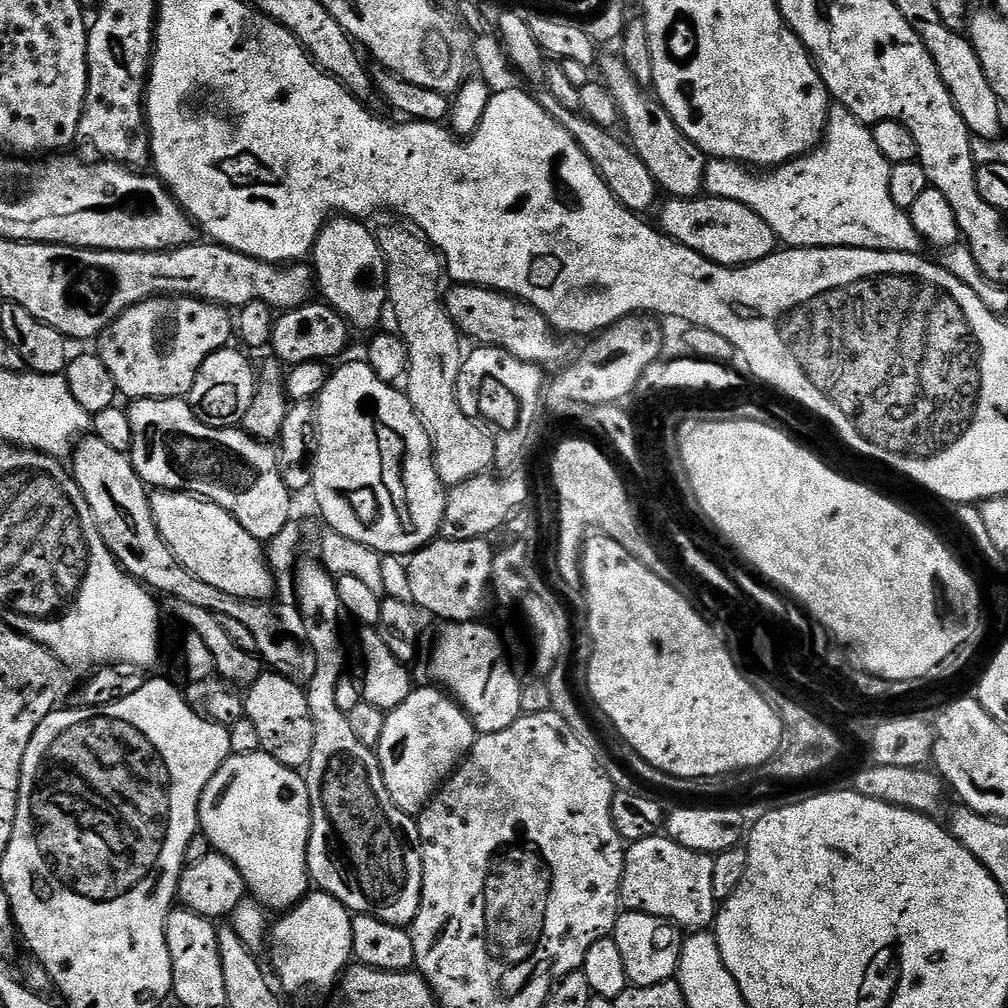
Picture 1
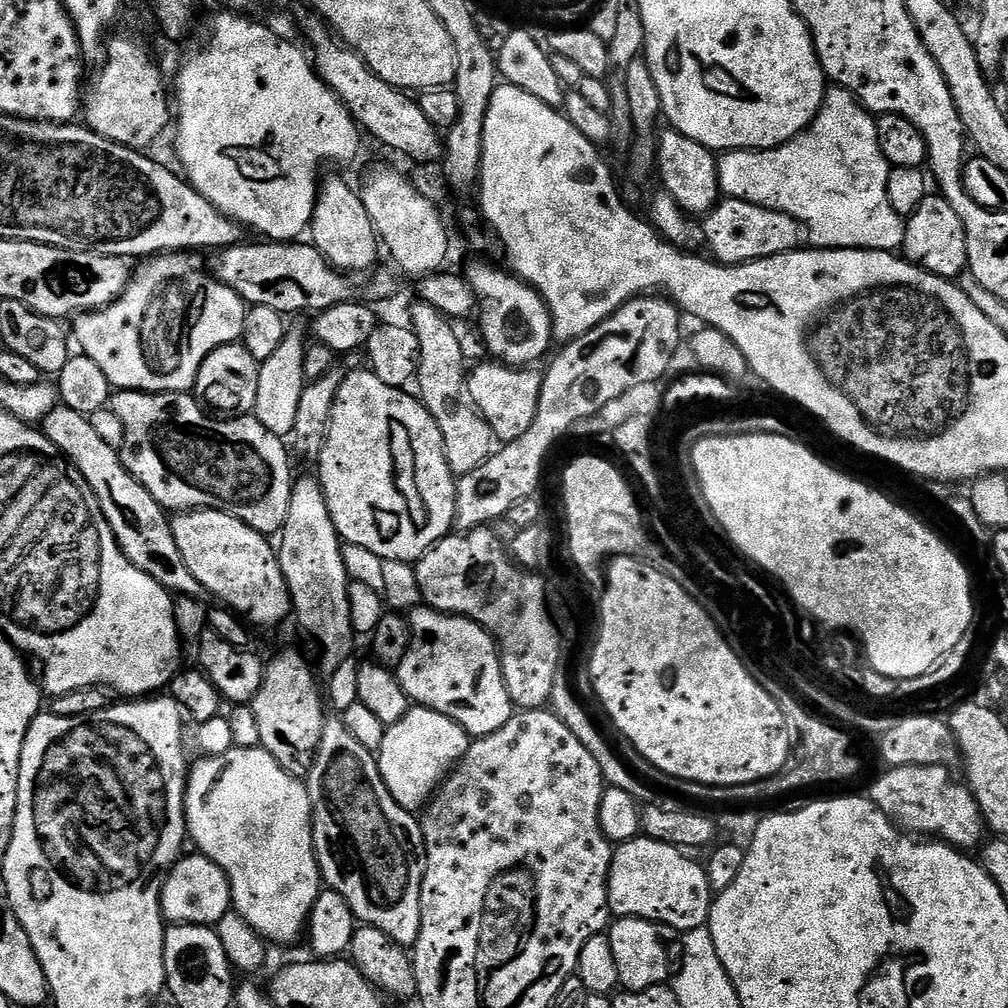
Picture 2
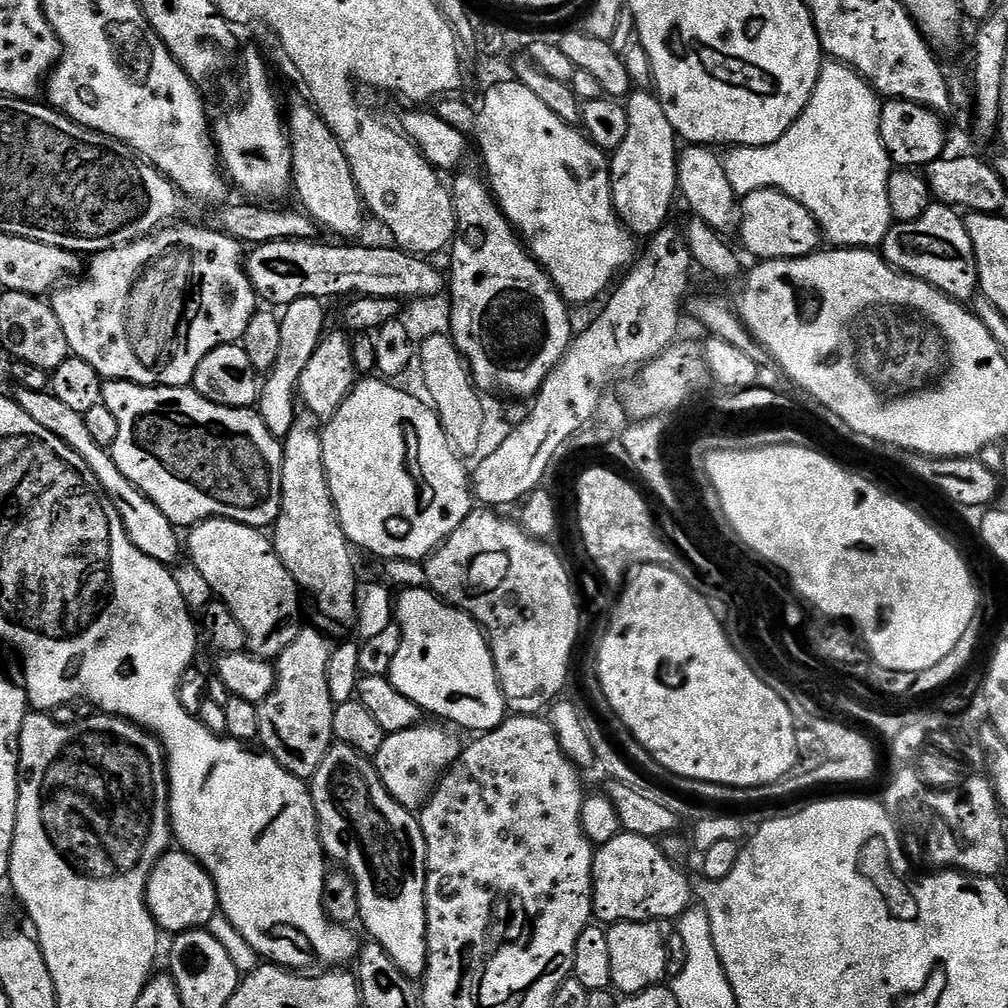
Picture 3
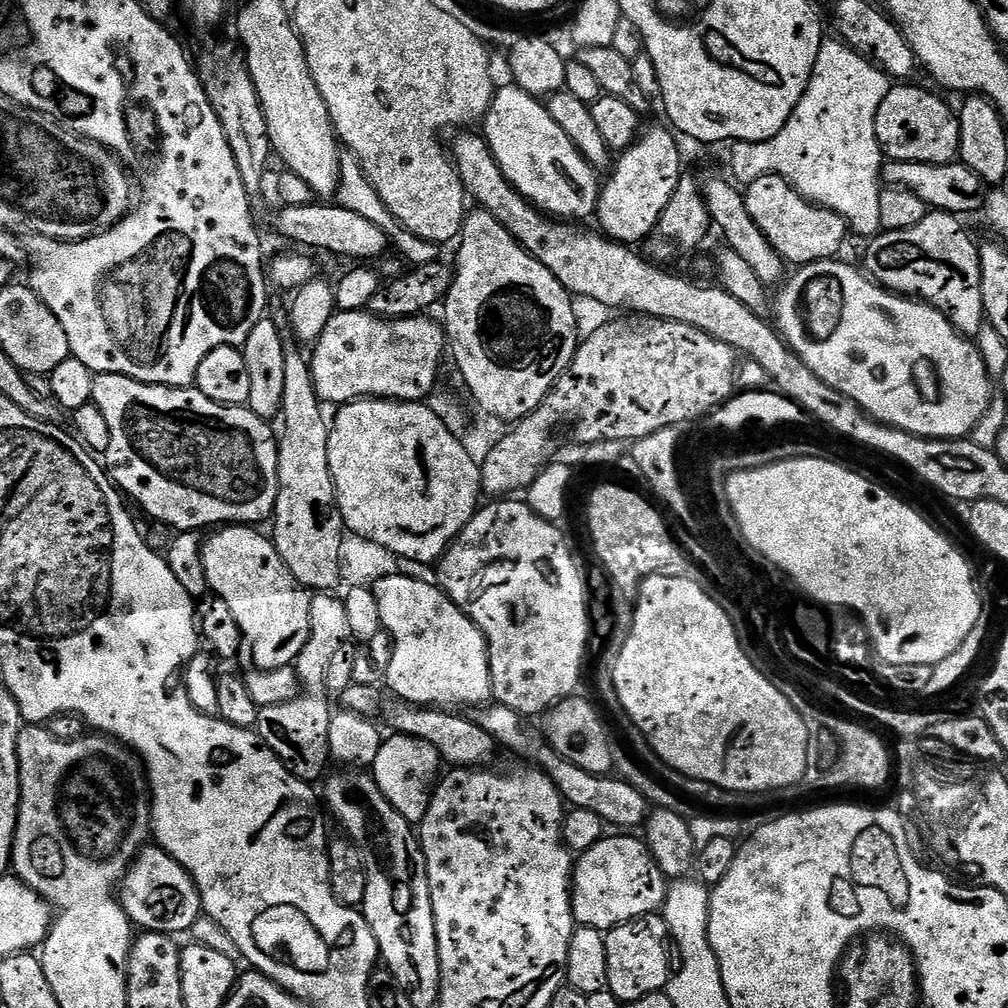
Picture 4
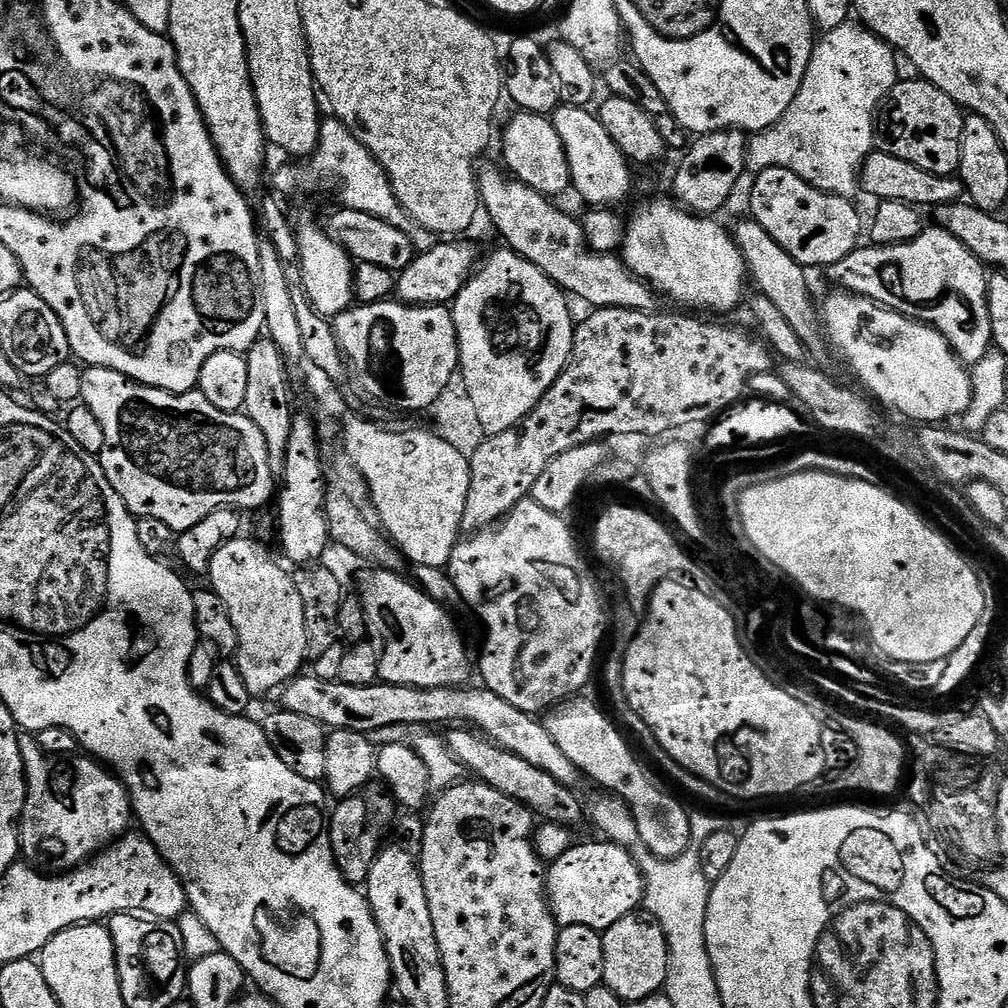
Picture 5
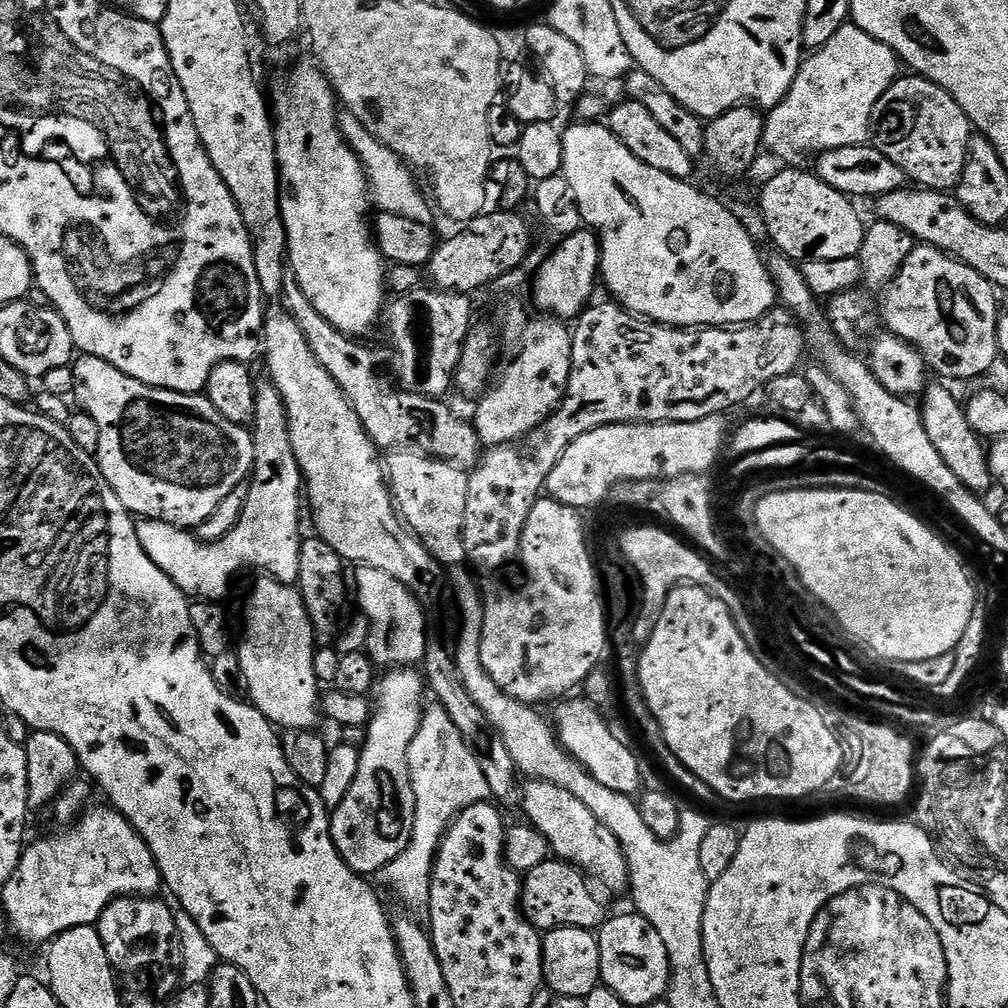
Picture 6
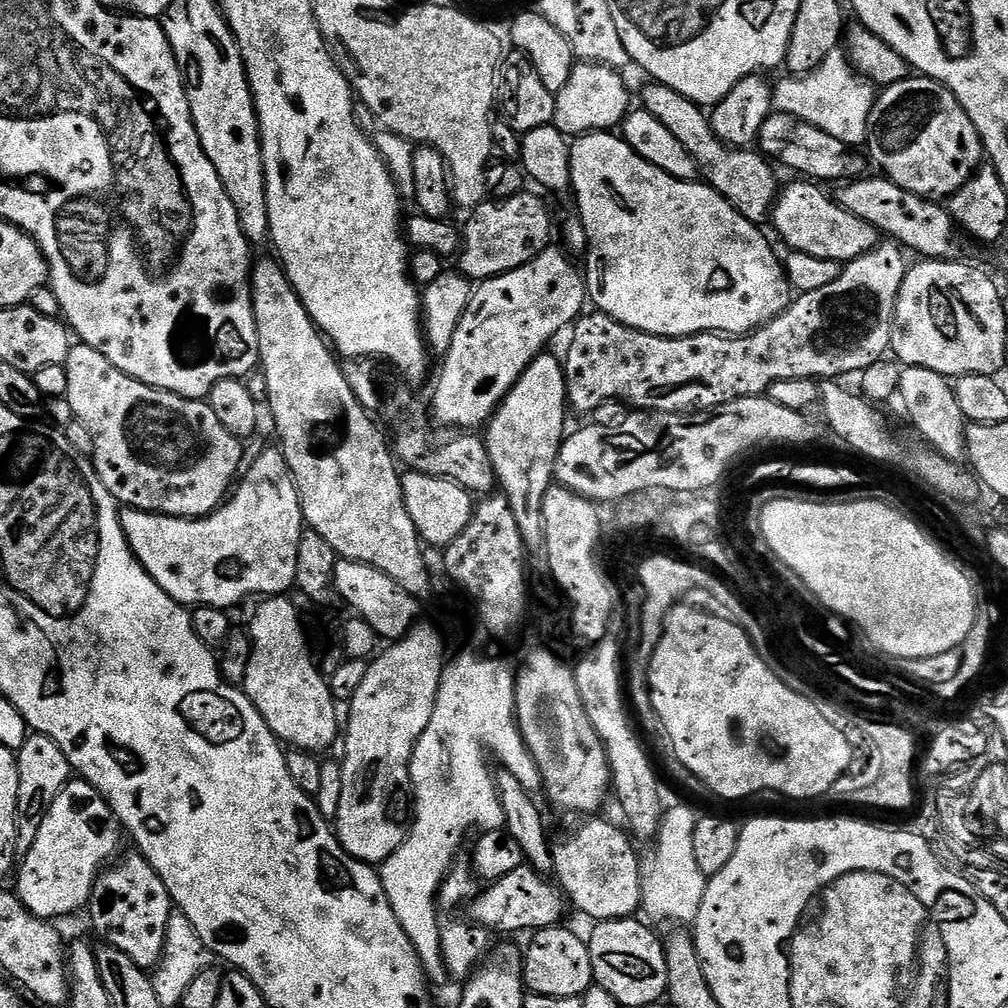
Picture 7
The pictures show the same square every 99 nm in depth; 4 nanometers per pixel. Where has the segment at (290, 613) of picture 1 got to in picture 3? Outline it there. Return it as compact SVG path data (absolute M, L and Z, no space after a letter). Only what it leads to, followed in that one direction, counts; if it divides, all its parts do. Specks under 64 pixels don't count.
M16 388L14 399L18 406L22 406L22 410L26 410L26 414L30 414L30 418L34 418L34 422L38 422L38 426L43 426L45 430L50 430L50 434L62 438L62 442L66 442L66 446L77 452L86 462L86 466L90 466L96 483L102 489L104 499L122 522L133 546L160 564L175 565L177 563L175 560L182 556L182 540L181 537L180 540L176 537L177 529L166 518L166 514L162 514L162 510L158 510L158 506L154 506L154 502L145 498L118 470L111 451L94 442L90 430L86 427L84 414L65 406L58 397L52 395L51 391L31 392L25 388Z

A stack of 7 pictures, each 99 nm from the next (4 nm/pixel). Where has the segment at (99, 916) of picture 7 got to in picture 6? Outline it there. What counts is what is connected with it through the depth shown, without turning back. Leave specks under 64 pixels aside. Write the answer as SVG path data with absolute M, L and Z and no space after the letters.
M118 896L102 910L94 927L117 973L136 972L142 983L152 987L151 995L156 998L167 998L181 987L184 955L176 934L176 912L168 909L160 898Z

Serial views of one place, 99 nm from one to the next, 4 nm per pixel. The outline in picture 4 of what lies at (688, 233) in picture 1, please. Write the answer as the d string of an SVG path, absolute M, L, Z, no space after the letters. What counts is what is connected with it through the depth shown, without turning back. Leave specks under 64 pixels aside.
M763 176L753 184L747 185L744 201L746 202L746 210L750 210L750 218L754 218L758 230L762 230L762 234L766 234L770 246L774 246L776 253L792 266L833 259L839 253L836 251L843 246L844 239L850 236L848 223L844 219L830 210L811 204L805 196L797 194L780 176Z

